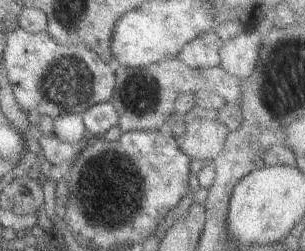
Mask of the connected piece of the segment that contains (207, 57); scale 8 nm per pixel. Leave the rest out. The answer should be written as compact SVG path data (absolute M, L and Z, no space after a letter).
M214 30L206 31L187 42L175 58L195 69L213 67L219 64L222 43Z

